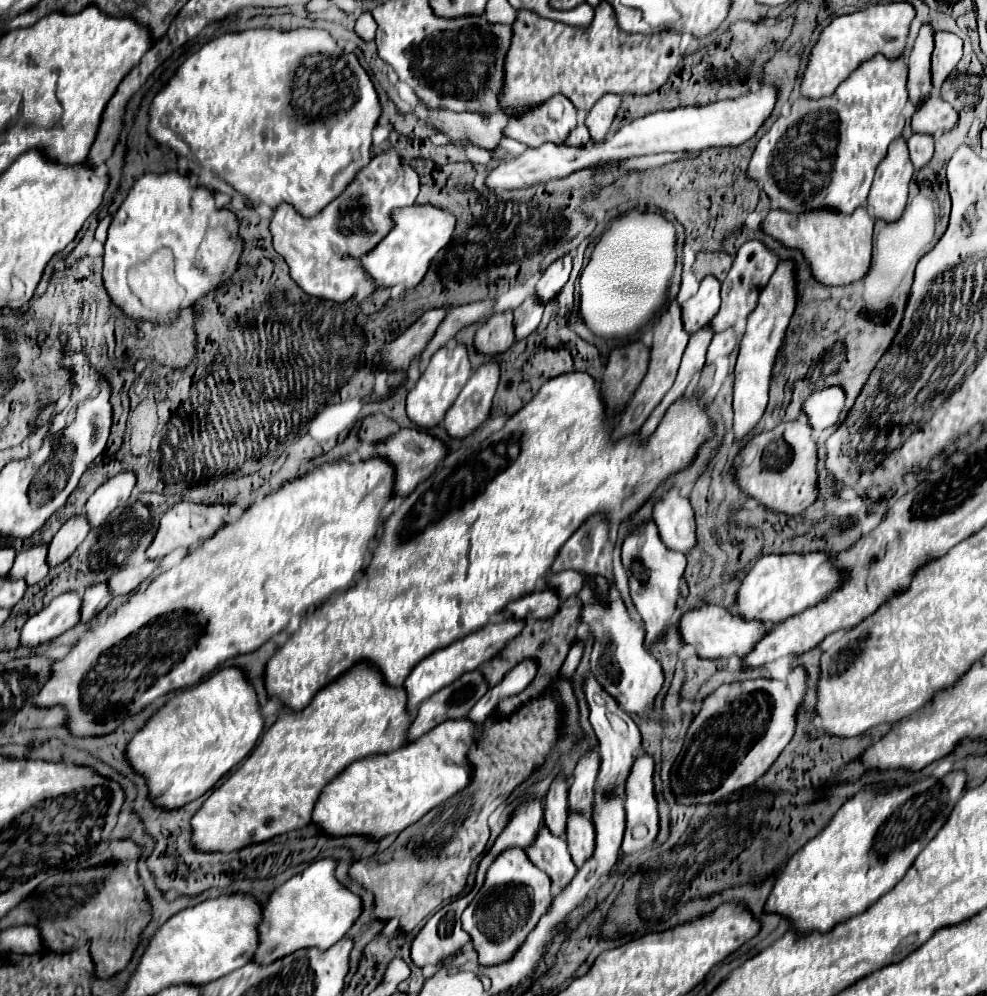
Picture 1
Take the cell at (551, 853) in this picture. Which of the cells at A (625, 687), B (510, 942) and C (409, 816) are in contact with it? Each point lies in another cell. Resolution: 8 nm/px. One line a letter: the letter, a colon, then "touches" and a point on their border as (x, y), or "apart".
A: apart
B: touches (549, 879)
C: apart

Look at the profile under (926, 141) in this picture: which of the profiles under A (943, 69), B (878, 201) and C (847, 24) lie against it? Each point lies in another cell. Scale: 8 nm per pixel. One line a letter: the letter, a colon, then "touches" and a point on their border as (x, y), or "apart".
A: apart
B: touches (909, 156)
C: apart

